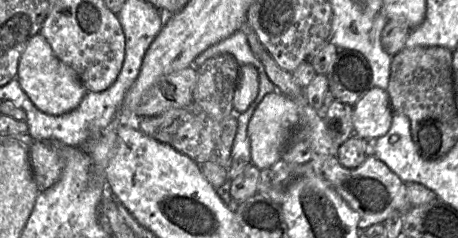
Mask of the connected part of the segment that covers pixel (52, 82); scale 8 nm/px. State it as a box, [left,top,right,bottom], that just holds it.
[16,34,88,115]

